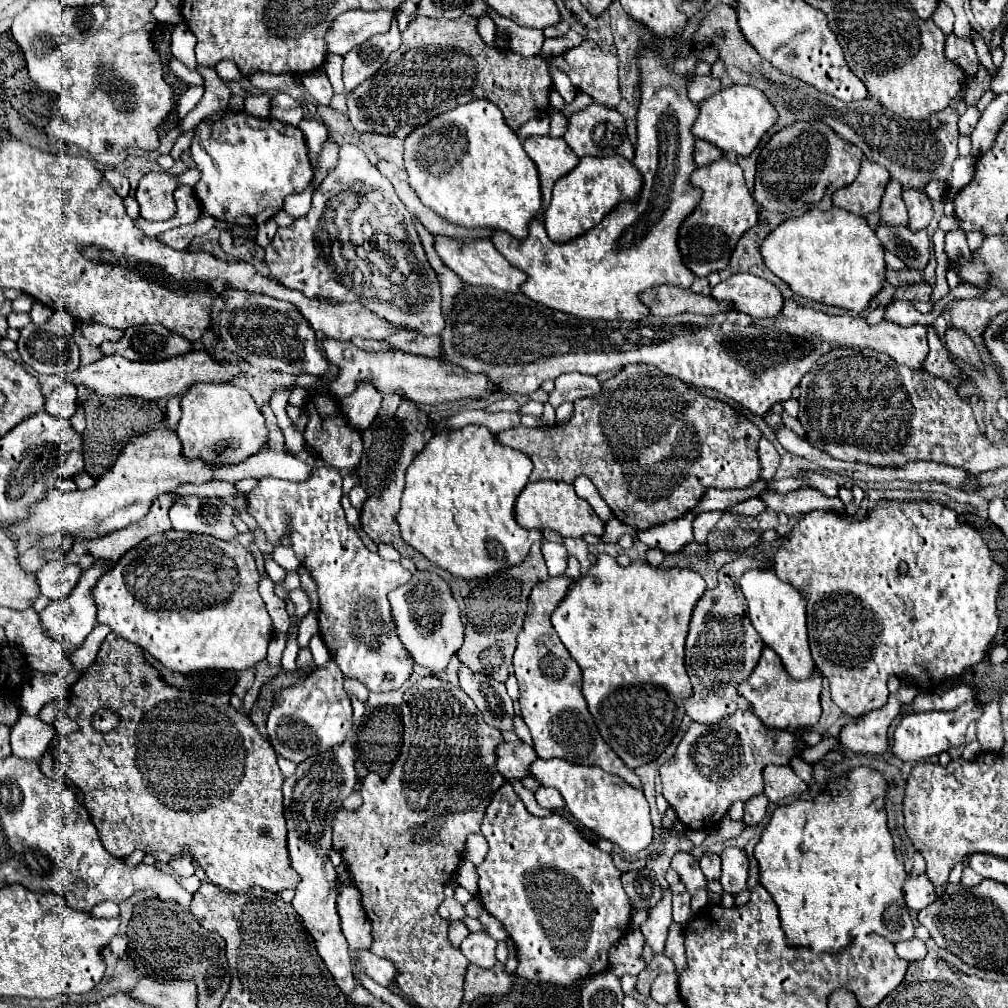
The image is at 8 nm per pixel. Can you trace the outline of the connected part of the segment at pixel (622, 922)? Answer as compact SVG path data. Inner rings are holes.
M507 781L499 791L495 791L485 811L481 833L489 841L489 851L483 863L477 865L479 899L483 907L505 925L517 947L517 975L529 981L573 985L579 979L605 971L609 967L607 951L631 927L631 903L621 887L619 869L613 865L611 855L585 841L561 815L539 819L527 813L523 801Z

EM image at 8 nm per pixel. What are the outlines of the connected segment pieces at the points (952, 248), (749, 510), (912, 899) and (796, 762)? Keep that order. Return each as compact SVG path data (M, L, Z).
M949 231L945 235L945 253L949 259L955 259L955 255L971 255L969 247L967 247L967 239L965 233L959 231Z
M753 497L753 499L747 499L747 501L737 503L737 505L733 505L733 507L727 507L725 511L729 511L729 513L737 513L737 515L755 517L755 515L759 515L763 509L765 509L765 503L763 503L759 497Z
M925 875L907 877L907 881L903 883L903 893L905 893L905 901L907 901L909 909L915 909L915 911L925 909L937 897L935 887L931 885L931 881Z
M791 759L791 767L793 767L793 771L795 771L801 779L805 779L807 783L813 783L813 781L815 781L815 779L813 779L815 769L813 769L811 765L807 765L803 759Z

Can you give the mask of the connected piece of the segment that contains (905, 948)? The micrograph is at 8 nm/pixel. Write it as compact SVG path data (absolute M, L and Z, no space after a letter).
M917 937L911 939L911 941L907 941L907 943L897 943L897 945L895 945L895 951L897 951L897 955L899 955L901 959L907 959L909 963L923 959L925 953L927 953L925 943L919 941Z

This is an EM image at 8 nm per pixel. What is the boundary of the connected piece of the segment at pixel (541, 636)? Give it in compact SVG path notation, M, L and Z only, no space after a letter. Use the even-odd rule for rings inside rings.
M567 575L549 577L547 581L539 583L529 595L529 609L525 615L523 631L517 637L517 649L513 655L515 677L519 681L521 717L531 731L531 739L539 757L559 757L577 765L595 765L607 773L621 777L631 787L643 789L639 777L611 751L611 747L599 735L587 703L581 695L579 665L565 651L551 625L551 615L567 595L571 583L573 581Z

